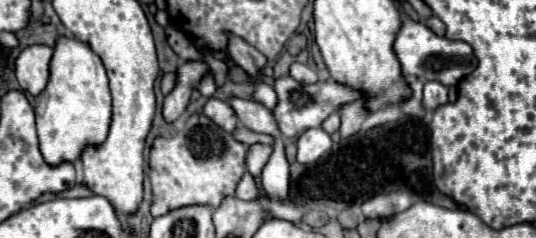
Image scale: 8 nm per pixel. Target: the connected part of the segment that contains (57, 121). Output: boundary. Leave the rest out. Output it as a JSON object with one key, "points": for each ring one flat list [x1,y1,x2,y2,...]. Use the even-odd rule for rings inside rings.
{"points":[[57,36,53,58,49,62,49,82,33,100,37,116,39,148,49,164,65,160,75,162,79,152,89,144,101,144,109,132,111,94,101,58,87,42,69,36]]}

